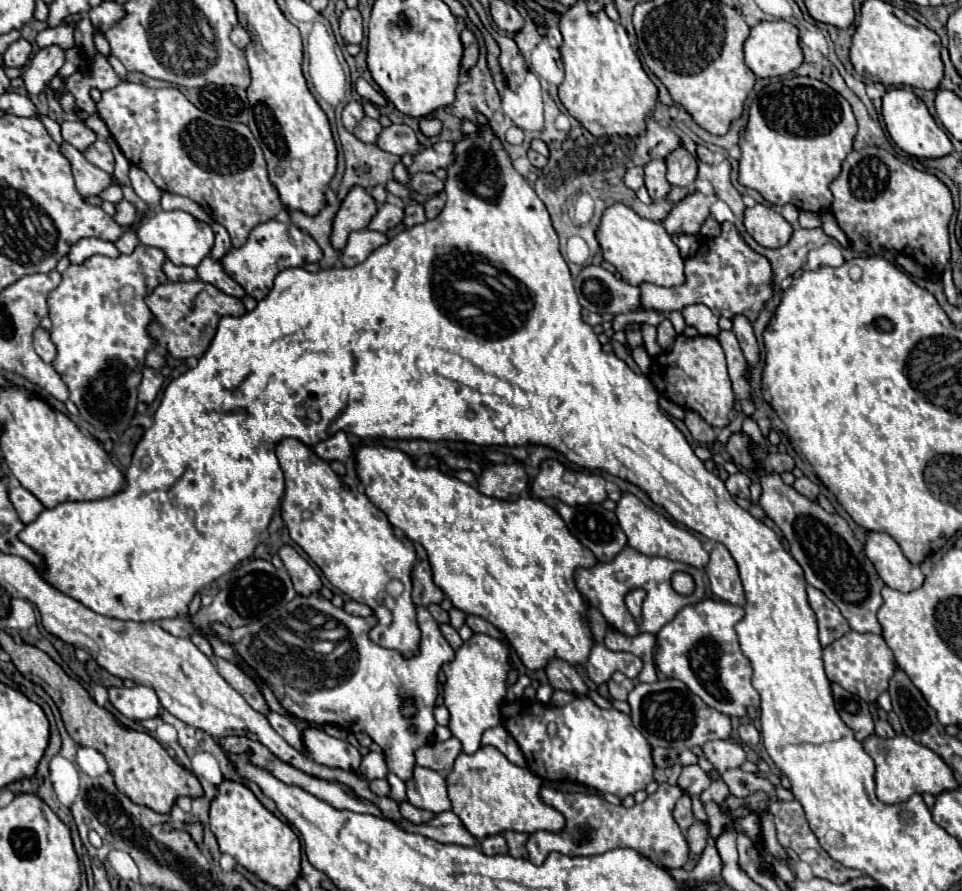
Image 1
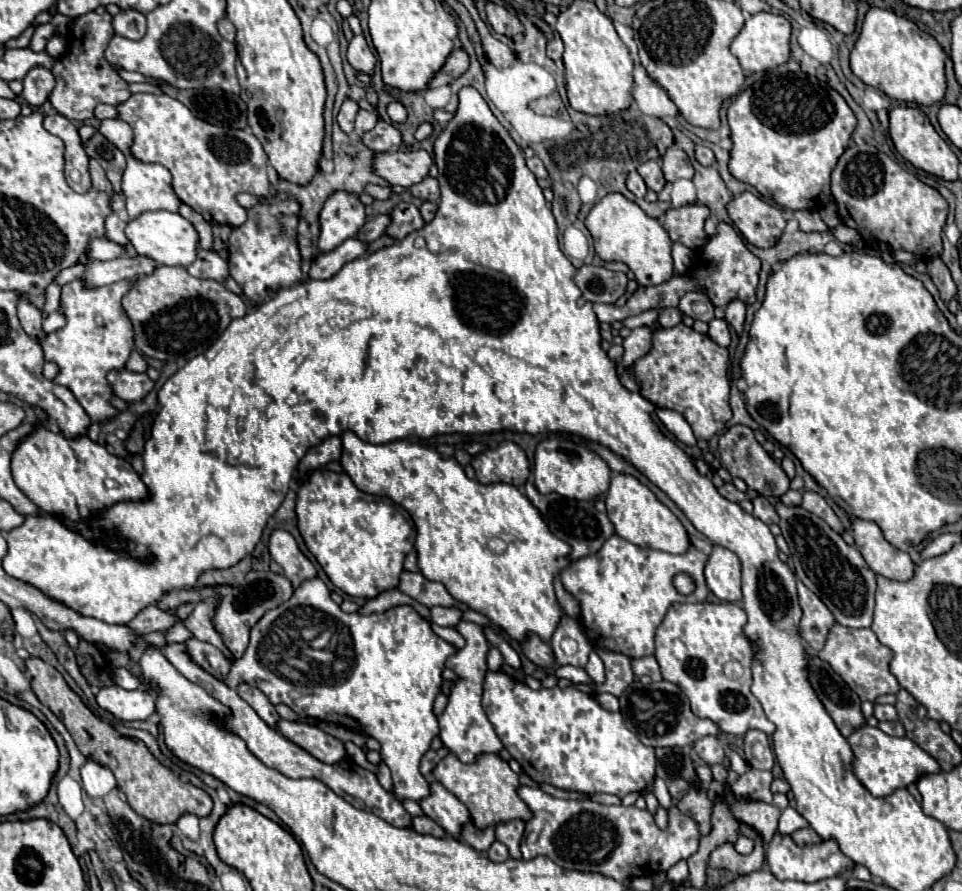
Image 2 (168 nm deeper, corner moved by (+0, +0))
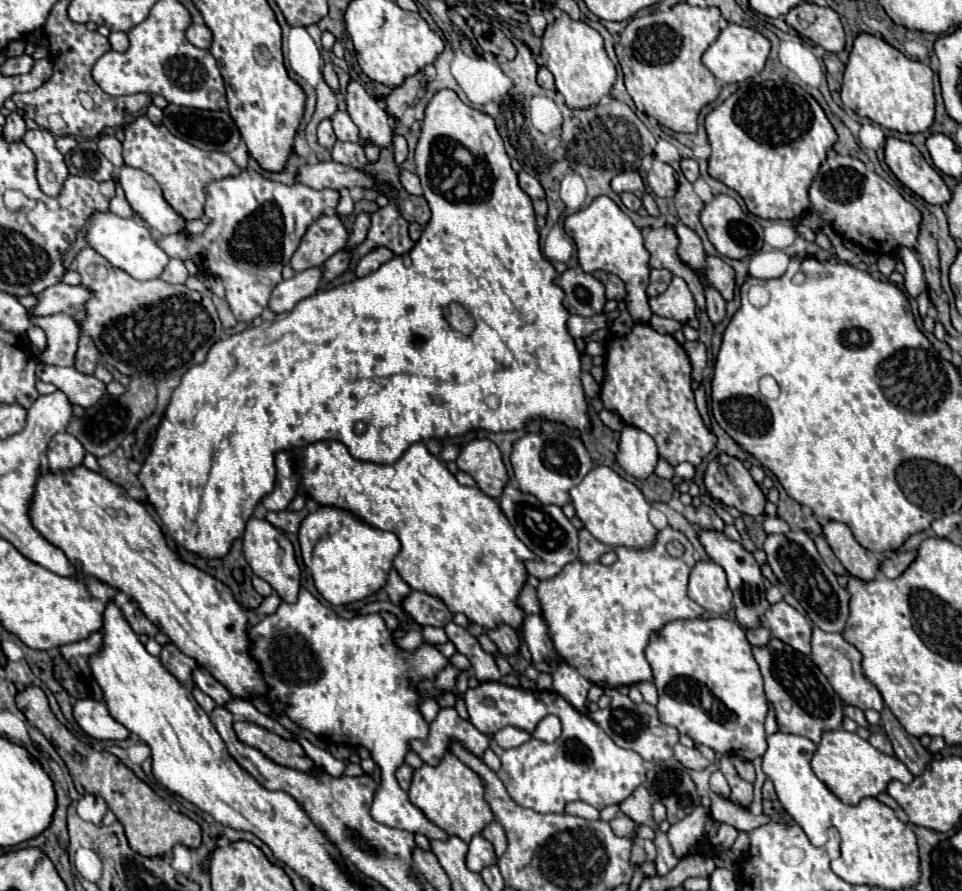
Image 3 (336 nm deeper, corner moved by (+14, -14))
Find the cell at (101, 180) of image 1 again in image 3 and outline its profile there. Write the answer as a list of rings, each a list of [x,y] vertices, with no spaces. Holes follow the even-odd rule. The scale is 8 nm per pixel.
[[[44,128],[26,130],[22,142],[36,156],[36,180],[40,184],[40,190],[48,196],[58,196],[62,182],[68,176],[68,168],[64,156],[56,148],[54,136]]]

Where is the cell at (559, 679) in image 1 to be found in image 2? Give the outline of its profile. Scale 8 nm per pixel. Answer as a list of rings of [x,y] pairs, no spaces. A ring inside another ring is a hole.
[[[530,634],[520,646],[522,646],[526,658],[532,660],[536,666],[540,666],[540,668],[552,668],[554,666],[554,652],[552,652],[550,644],[542,642],[538,636]]]

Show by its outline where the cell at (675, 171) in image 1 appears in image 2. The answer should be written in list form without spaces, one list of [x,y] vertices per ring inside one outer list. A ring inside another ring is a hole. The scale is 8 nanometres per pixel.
[[[668,148],[666,154],[662,156],[662,172],[668,182],[676,182],[680,178],[692,178],[694,168],[690,164],[688,154],[682,148]]]

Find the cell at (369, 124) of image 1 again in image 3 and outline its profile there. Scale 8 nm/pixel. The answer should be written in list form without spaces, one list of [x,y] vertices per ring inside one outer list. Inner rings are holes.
[[[336,110],[332,116],[330,116],[330,122],[334,126],[334,134],[340,142],[358,142],[358,128],[356,124],[352,122],[350,114],[348,112],[340,112]]]

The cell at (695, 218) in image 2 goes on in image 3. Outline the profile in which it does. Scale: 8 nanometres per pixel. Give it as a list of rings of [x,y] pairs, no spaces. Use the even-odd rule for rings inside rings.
[[[672,226],[652,228],[650,232],[644,234],[644,246],[646,246],[646,250],[650,252],[650,262],[648,262],[648,266],[650,266],[650,268],[664,268],[664,270],[670,270],[674,276],[680,276],[680,278],[688,284],[688,288],[690,288],[690,292],[692,292],[692,296],[694,296],[698,308],[704,310],[704,306],[706,306],[706,304],[704,304],[704,286],[702,286],[700,278],[696,276],[696,272],[692,272],[684,262],[680,262],[680,258],[678,258],[678,254],[676,254],[678,236],[674,234],[674,228],[672,228]]]

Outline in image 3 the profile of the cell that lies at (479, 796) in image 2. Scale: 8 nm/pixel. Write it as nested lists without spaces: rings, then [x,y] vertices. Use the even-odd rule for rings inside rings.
[[[446,752],[436,768],[422,764],[420,768],[414,770],[408,796],[410,796],[410,802],[416,808],[420,808],[428,816],[428,820],[432,820],[446,834],[452,834],[464,842],[470,842],[474,834],[480,834],[482,828],[494,820],[494,814],[488,808],[488,802],[484,800],[482,792],[484,792],[484,786],[482,786],[482,780],[476,776],[476,772],[472,772],[456,756]]]

